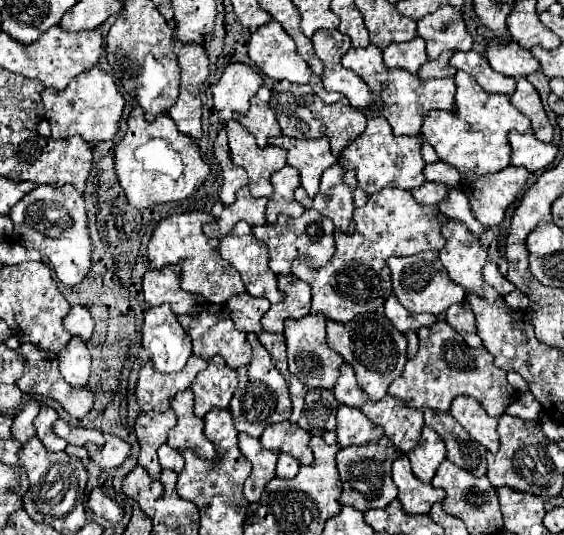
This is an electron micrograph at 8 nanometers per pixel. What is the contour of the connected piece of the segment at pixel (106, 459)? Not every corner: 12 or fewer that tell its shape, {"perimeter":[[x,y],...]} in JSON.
{"perimeter":[[115,436],[105,446],[87,444],[99,468],[117,468],[131,446]]}

